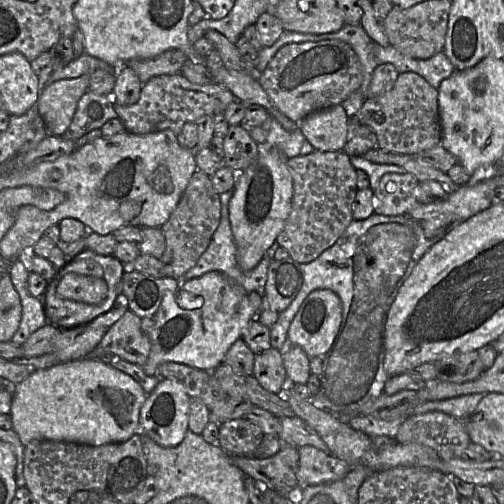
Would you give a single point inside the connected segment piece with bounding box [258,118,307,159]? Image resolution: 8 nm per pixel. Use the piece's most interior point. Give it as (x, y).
(289, 143)

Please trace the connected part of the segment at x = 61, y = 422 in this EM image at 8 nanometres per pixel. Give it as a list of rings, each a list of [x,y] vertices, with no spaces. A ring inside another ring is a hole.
[[[82,358],[41,369],[17,384],[9,415],[13,429],[26,446],[34,440],[62,441],[89,446],[125,442],[140,430],[140,410],[148,394],[128,374],[101,362]]]

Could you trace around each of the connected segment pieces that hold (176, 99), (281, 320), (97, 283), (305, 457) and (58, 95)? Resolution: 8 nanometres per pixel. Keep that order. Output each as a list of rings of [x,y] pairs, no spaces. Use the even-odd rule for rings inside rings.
[[[182,74],[161,75],[151,78],[143,84],[139,100],[130,106],[114,103],[118,118],[126,131],[145,135],[163,130],[171,130],[176,135],[182,132],[188,122],[195,122],[205,115],[224,113],[227,106],[237,100],[225,86],[217,83],[194,84]]]
[[[471,176],[468,184],[450,190],[442,201],[419,204],[412,210],[398,216],[373,214],[365,220],[353,220],[337,242],[324,251],[316,260],[300,264],[303,275],[302,286],[290,306],[279,313],[277,321],[270,331],[271,347],[280,351],[286,346],[289,327],[306,297],[313,291],[328,289],[337,294],[342,304],[342,321],[339,334],[332,349],[323,355],[324,368],[319,376],[319,392],[310,402],[316,408],[328,411],[334,416],[350,415],[354,417],[358,409],[384,394],[384,387],[389,379],[384,369],[384,330],[389,309],[399,289],[425,253],[444,238],[453,228],[486,210],[493,205],[495,186],[492,180],[477,181]]]
[[[77,273],[66,274],[56,287],[59,297],[87,304],[102,303],[107,297],[107,292],[105,279]]]
[[[304,446],[299,451],[299,467],[297,471],[298,488],[328,484],[343,480],[351,467],[331,454],[312,447]]]
[[[90,75],[61,79],[44,86],[37,100],[39,115],[54,136],[63,135],[70,126],[80,98],[89,91]]]

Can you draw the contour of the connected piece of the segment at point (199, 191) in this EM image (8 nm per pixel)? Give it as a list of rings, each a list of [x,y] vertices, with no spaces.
[[[197,170],[183,193],[177,207],[168,221],[160,228],[164,234],[166,247],[160,260],[164,266],[165,277],[182,279],[193,268],[211,243],[220,223],[220,195],[215,191],[211,177]]]

